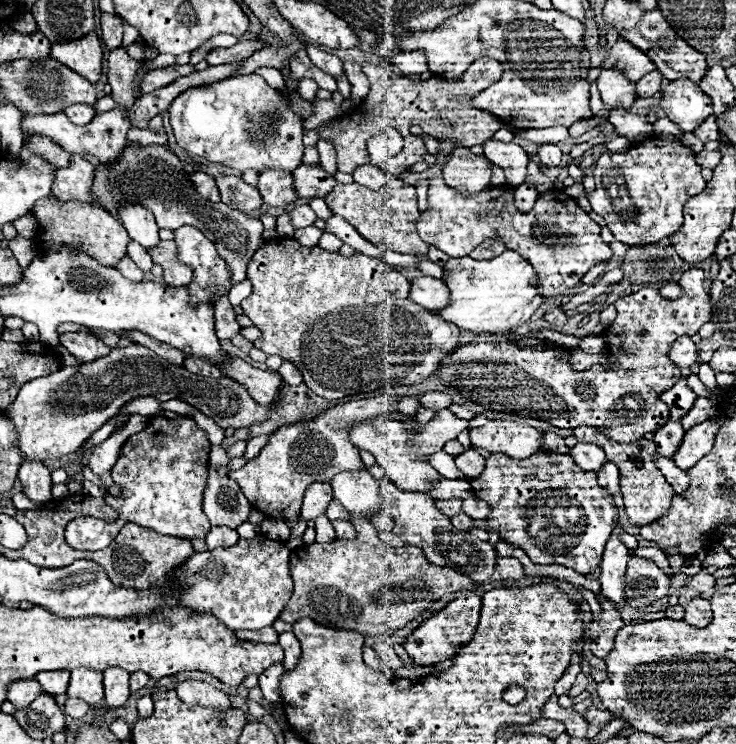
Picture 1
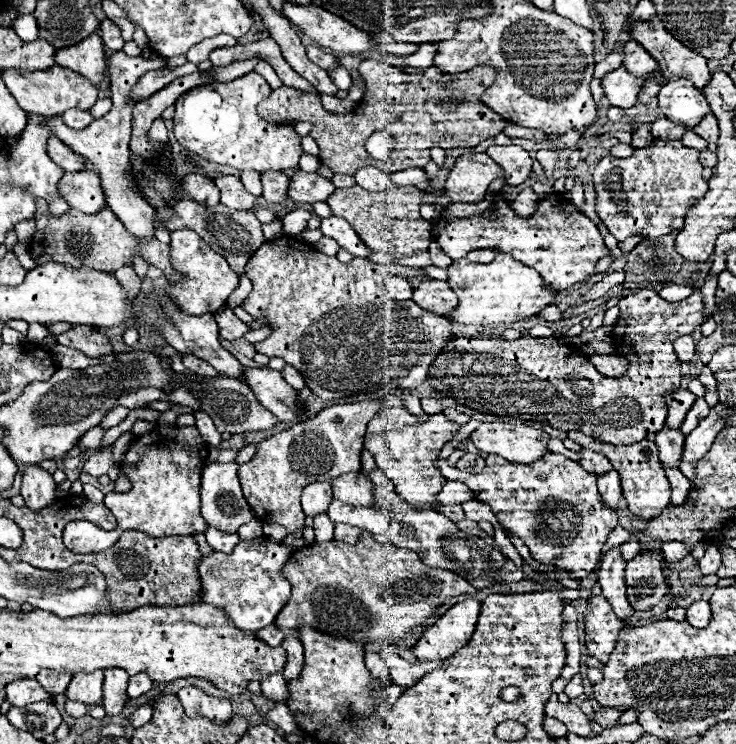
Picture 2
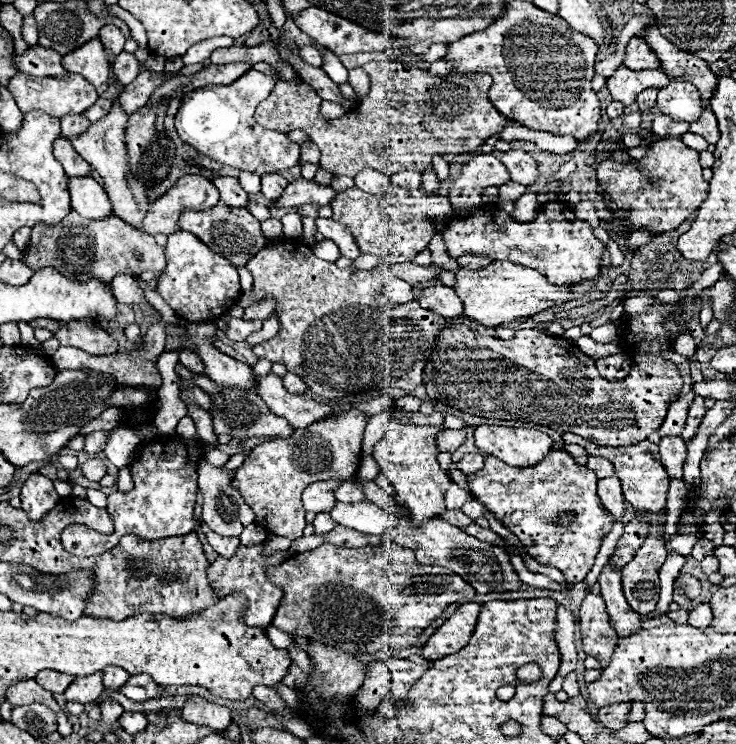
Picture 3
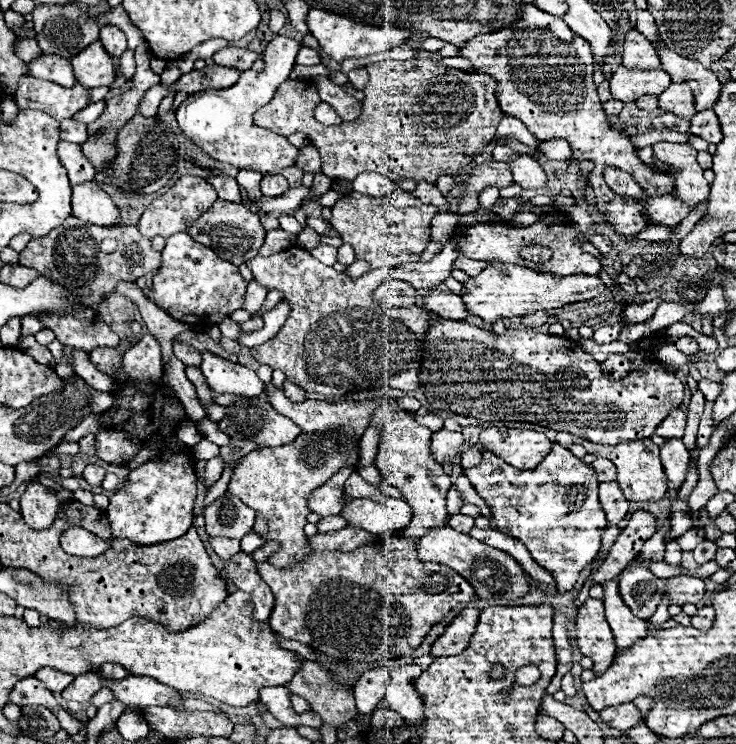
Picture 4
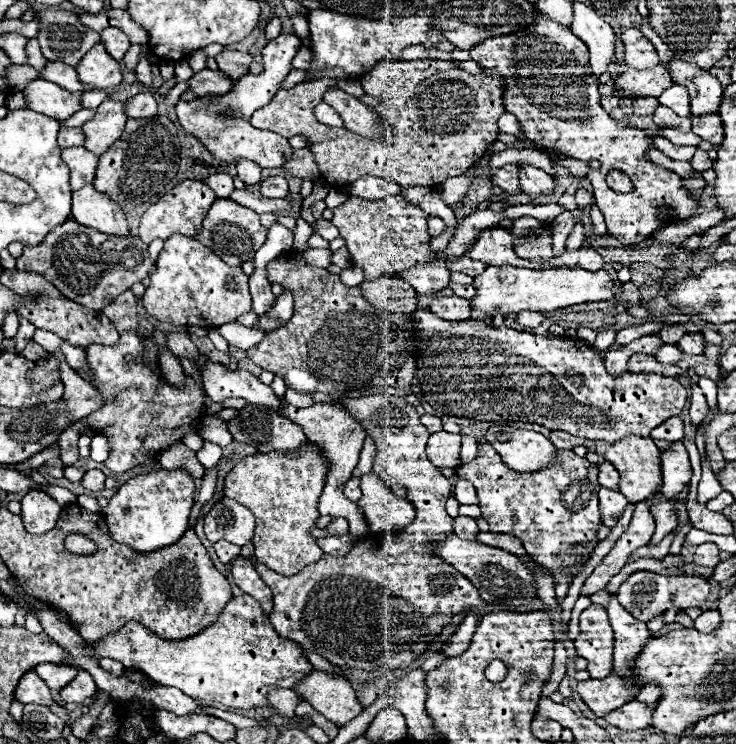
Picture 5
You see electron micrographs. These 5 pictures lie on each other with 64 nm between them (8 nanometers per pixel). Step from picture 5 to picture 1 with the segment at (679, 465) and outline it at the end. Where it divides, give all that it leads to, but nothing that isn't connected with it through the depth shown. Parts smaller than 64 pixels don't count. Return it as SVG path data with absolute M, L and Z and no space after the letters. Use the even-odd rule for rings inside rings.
M670 420L666 422L662 428L656 430L656 446L658 446L658 454L672 460L672 452L676 452L676 448L680 448L680 440L684 438L684 430L680 426L680 422Z

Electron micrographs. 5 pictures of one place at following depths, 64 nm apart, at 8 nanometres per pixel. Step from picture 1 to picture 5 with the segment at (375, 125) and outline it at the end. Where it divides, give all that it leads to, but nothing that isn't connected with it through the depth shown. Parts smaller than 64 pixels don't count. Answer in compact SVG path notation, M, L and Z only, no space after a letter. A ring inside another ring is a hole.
M400 60L400 62L382 62L378 64L374 70L370 70L366 76L364 76L364 90L370 94L370 96L378 96L382 100L380 106L376 106L376 112L380 114L380 118L386 120L386 124L392 128L394 132L394 140L392 142L386 142L386 144L380 144L380 142L372 142L372 140L366 140L346 128L332 128L332 126L326 126L326 124L320 124L314 116L314 108L320 104L320 82L322 78L318 80L308 80L308 82L302 82L302 84L296 84L294 88L290 90L278 90L274 94L274 98L270 100L270 104L266 104L264 108L256 110L250 118L252 126L254 128L260 128L260 130L270 130L270 132L276 132L284 138L292 138L292 136L304 136L308 140L308 150L314 154L314 160L318 164L318 170L320 170L320 176L330 184L330 186L344 186L344 184L352 184L354 180L358 180L360 176L382 176L382 178L388 178L392 180L394 184L402 186L402 188L414 188L414 186L424 186L424 188L438 188L446 178L452 178L452 176L460 176L464 174L472 164L476 164L476 160L480 160L484 156L484 152L490 148L490 144L496 140L498 136L498 118L506 112L504 110L504 104L502 104L502 98L504 98L504 78L502 76L486 76L486 74L468 74L466 70L454 66L454 64L448 64L444 60L412 60L412 62L406 62L406 60Z

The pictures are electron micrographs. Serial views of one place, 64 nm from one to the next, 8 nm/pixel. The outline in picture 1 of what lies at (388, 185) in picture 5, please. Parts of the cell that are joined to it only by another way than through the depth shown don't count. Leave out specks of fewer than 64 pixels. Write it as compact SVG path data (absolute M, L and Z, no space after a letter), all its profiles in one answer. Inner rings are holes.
M358 166L356 170L354 170L354 180L358 182L358 184L362 184L362 186L366 186L366 188L372 188L372 190L376 190L376 188L384 188L384 184L388 182L388 174L386 172L382 172L378 166Z

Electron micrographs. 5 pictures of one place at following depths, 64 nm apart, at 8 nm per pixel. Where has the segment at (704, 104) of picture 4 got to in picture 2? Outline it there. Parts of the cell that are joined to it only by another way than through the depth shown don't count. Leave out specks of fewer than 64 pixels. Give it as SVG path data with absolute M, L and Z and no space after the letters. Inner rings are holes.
M652 18L650 22L636 22L630 30L632 38L640 42L658 62L662 74L668 78L688 78L696 84L696 88L704 88L712 78L712 72L706 66L706 58L688 50L678 40L674 40L668 32L664 32L662 22Z

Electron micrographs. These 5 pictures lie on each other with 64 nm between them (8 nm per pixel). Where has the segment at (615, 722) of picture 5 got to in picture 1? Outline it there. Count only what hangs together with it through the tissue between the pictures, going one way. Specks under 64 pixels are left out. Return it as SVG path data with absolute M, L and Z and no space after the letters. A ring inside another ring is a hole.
M590 706L588 712L584 714L584 718L586 718L588 724L596 724L598 728L604 728L604 726L606 726L608 722L612 722L616 716L614 716L612 712L608 712L608 710L598 710L596 706Z

